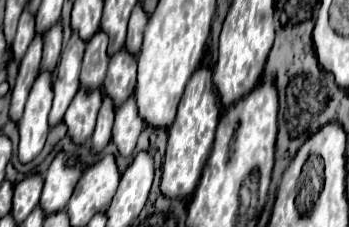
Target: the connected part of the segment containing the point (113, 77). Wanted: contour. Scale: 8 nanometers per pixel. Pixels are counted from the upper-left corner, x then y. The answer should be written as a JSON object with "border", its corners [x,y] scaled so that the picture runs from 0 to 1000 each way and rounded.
{"border":[[[364,216],[330,233],[312,269],[307,339],[295,366],[295,410],[324,445],[324,471],[347,471],[393,374],[393,251]]]}

